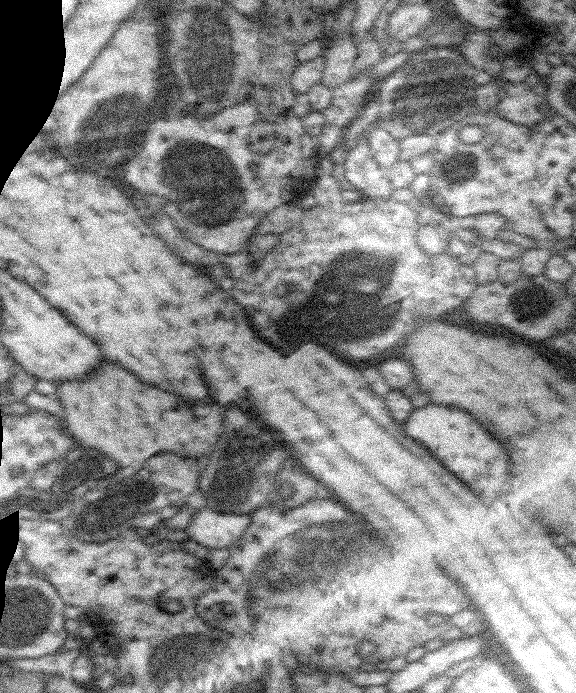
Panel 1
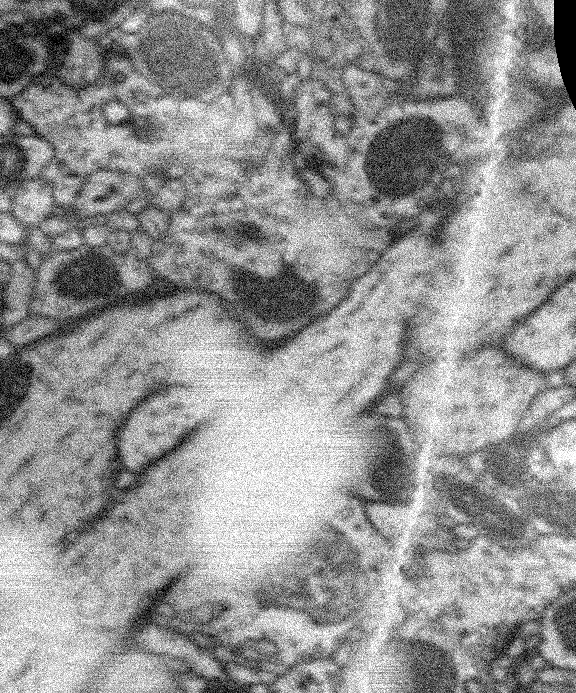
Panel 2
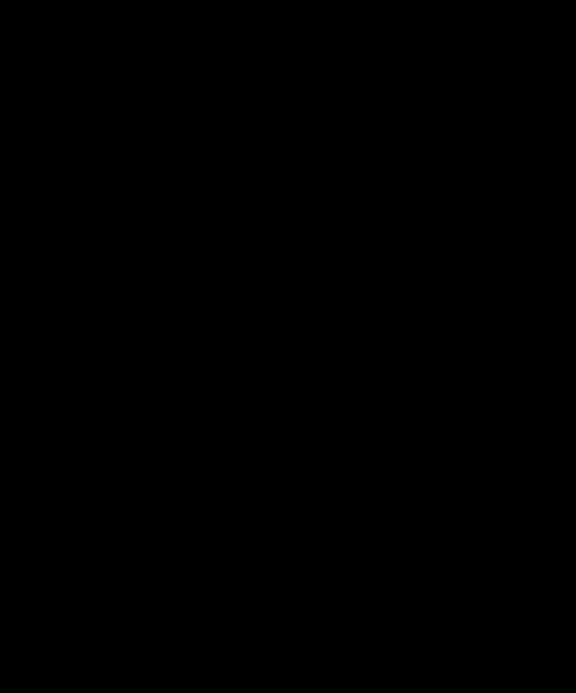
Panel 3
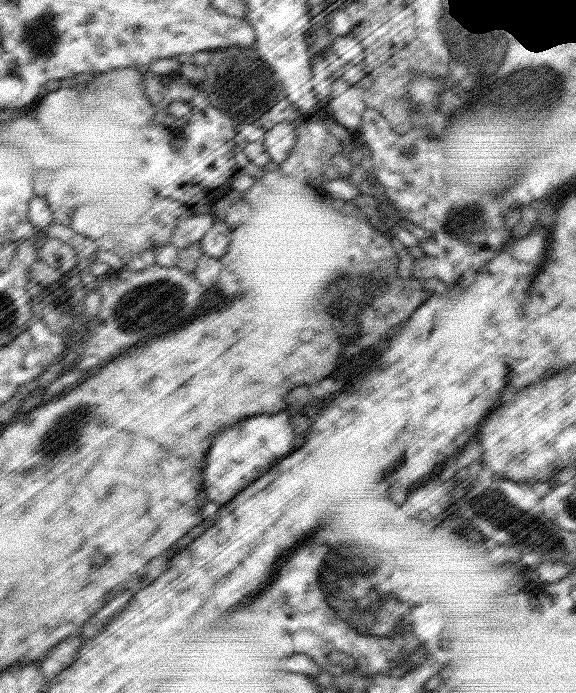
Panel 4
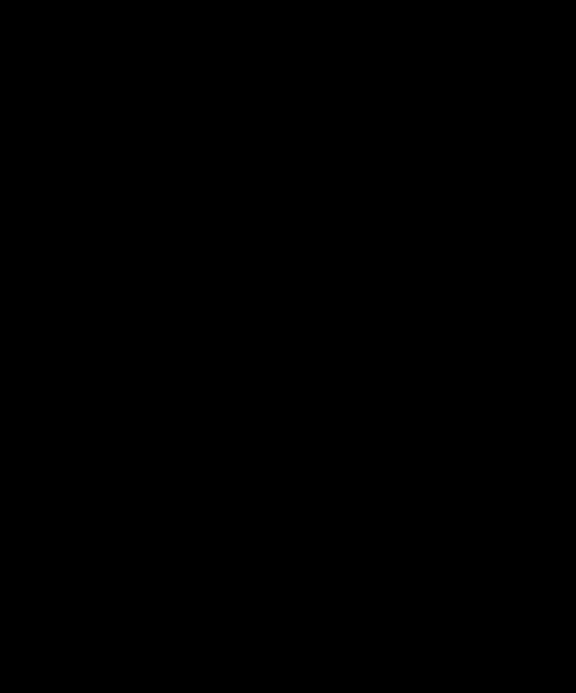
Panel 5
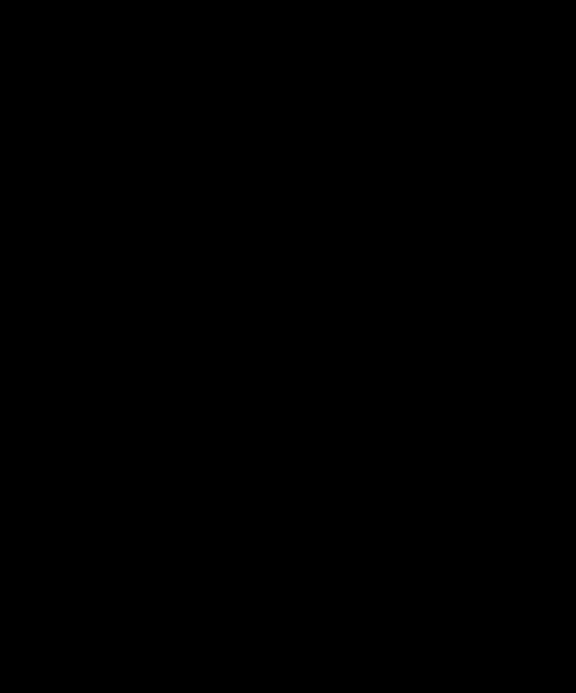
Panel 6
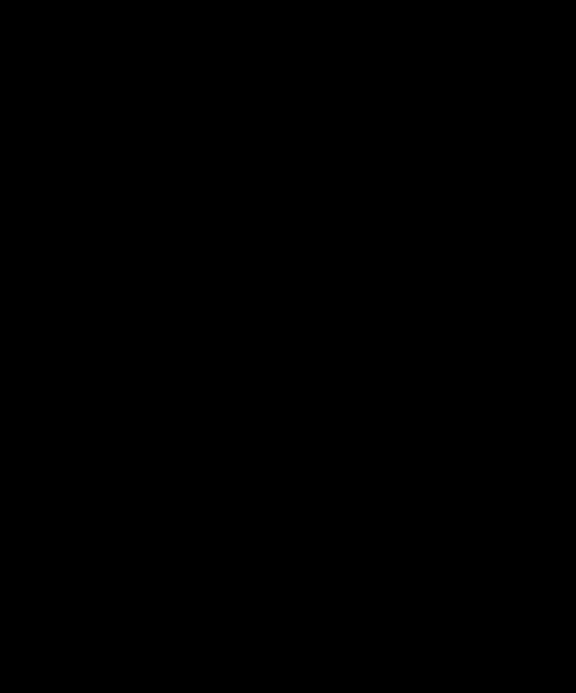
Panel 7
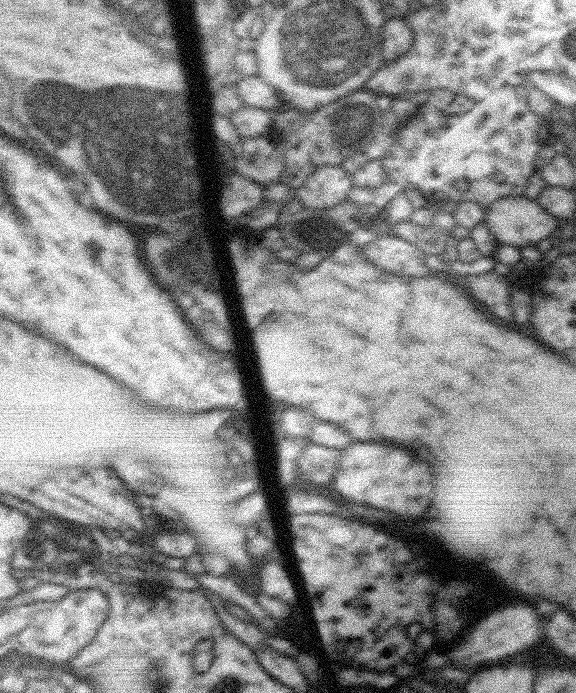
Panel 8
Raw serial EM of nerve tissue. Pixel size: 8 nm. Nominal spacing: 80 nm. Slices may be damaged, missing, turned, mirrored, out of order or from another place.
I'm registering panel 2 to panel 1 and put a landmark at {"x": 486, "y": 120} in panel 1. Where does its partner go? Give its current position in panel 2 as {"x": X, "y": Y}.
{"x": 122, "y": 84}

